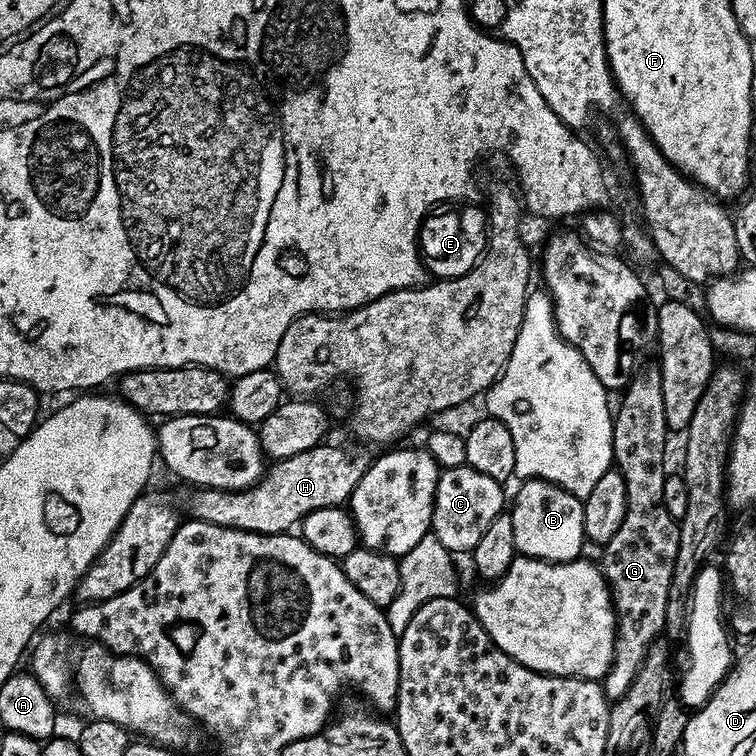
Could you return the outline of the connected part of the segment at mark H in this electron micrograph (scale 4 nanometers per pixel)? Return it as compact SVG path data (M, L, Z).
M321 442L315 444L310 450L302 450L302 454L294 454L285 460L278 460L267 465L266 471L255 484L249 488L238 490L222 490L221 488L197 487L196 492L188 500L187 515L194 520L210 522L214 526L226 526L234 530L246 530L257 532L267 536L278 536L293 531L303 520L306 514L323 508L339 508L347 505L352 498L354 486L362 478L362 474L368 468L369 457L351 456L344 448L336 444Z

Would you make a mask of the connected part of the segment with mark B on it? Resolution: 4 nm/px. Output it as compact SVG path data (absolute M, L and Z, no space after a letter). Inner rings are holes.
M524 480L521 485L516 492L516 501L510 504L517 553L533 556L536 560L552 560L556 564L577 559L581 555L580 547L586 544L584 502L548 480Z

